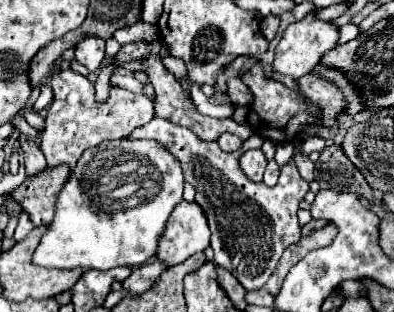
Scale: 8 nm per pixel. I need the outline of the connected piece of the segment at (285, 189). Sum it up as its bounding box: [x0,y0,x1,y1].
[131,118,309,290]

